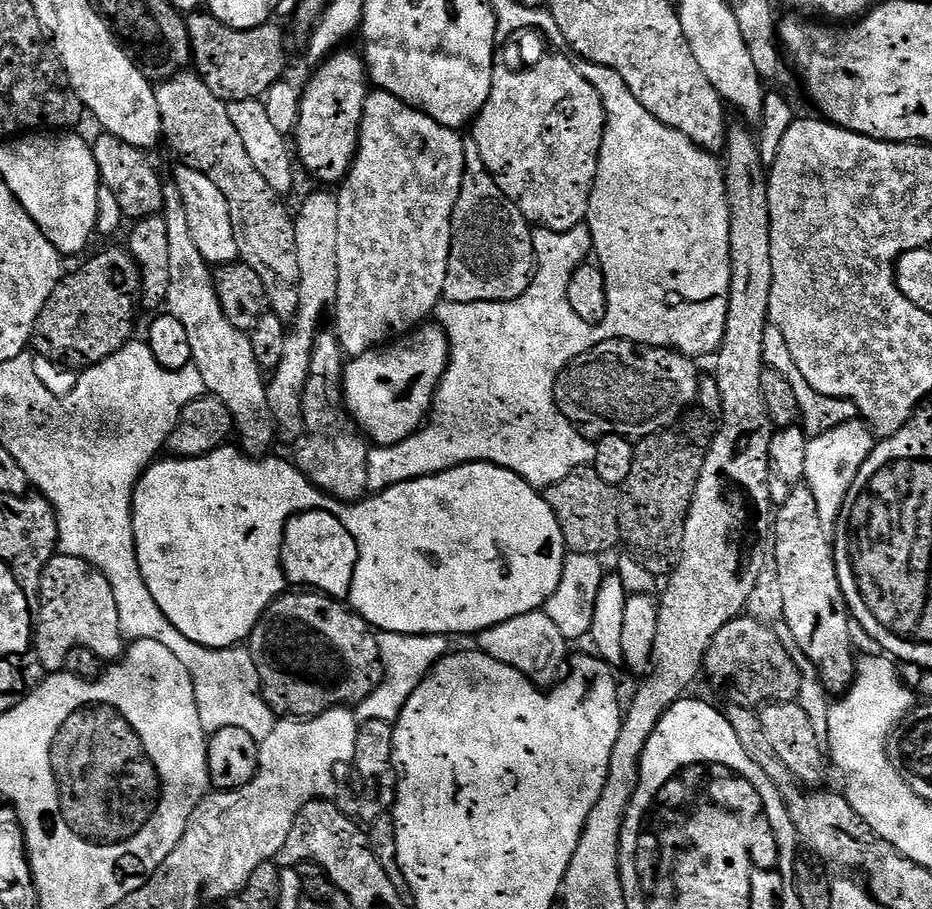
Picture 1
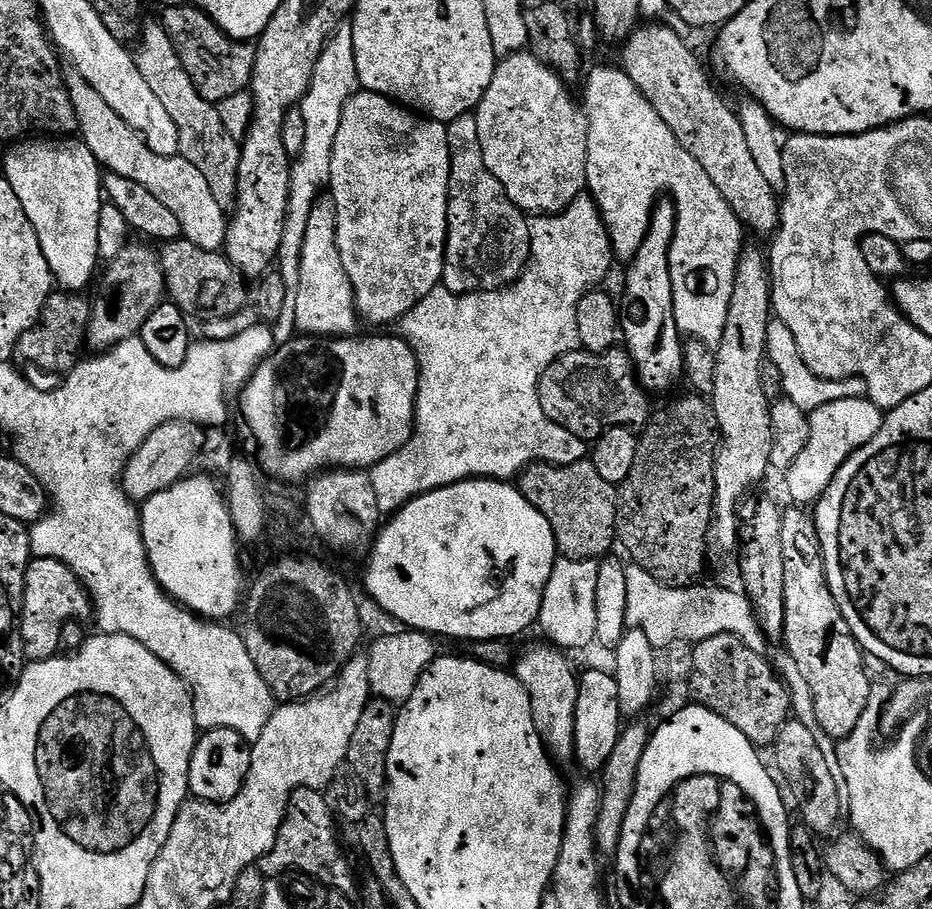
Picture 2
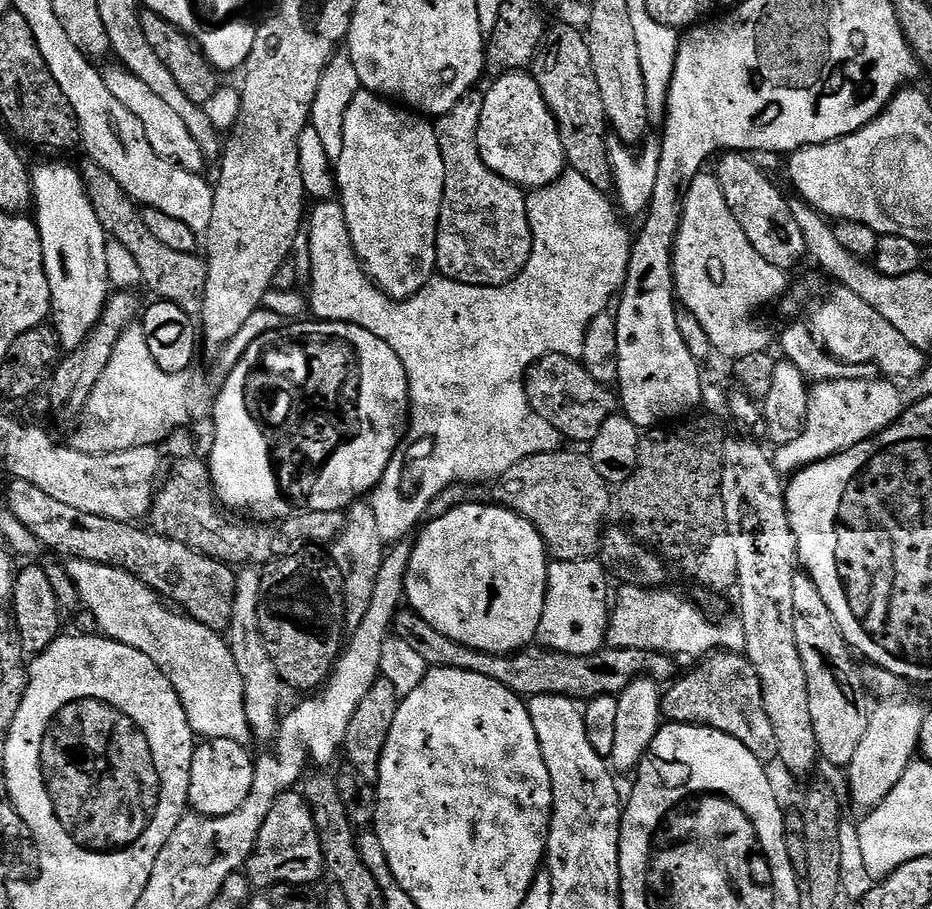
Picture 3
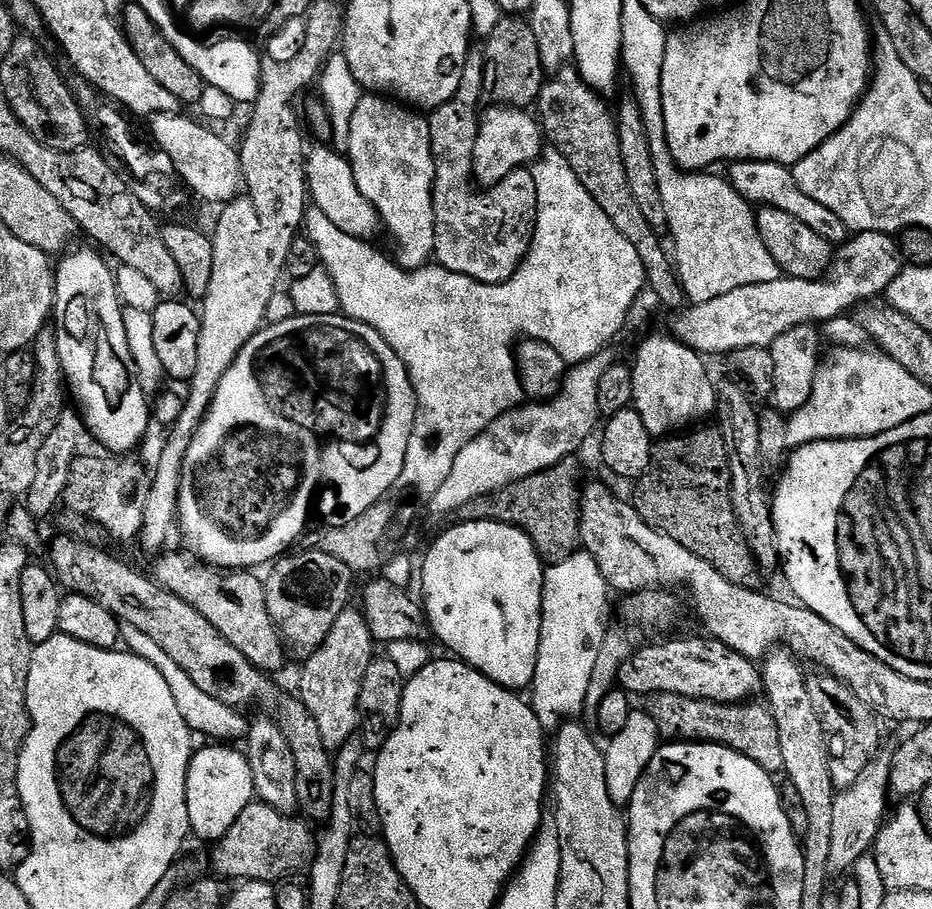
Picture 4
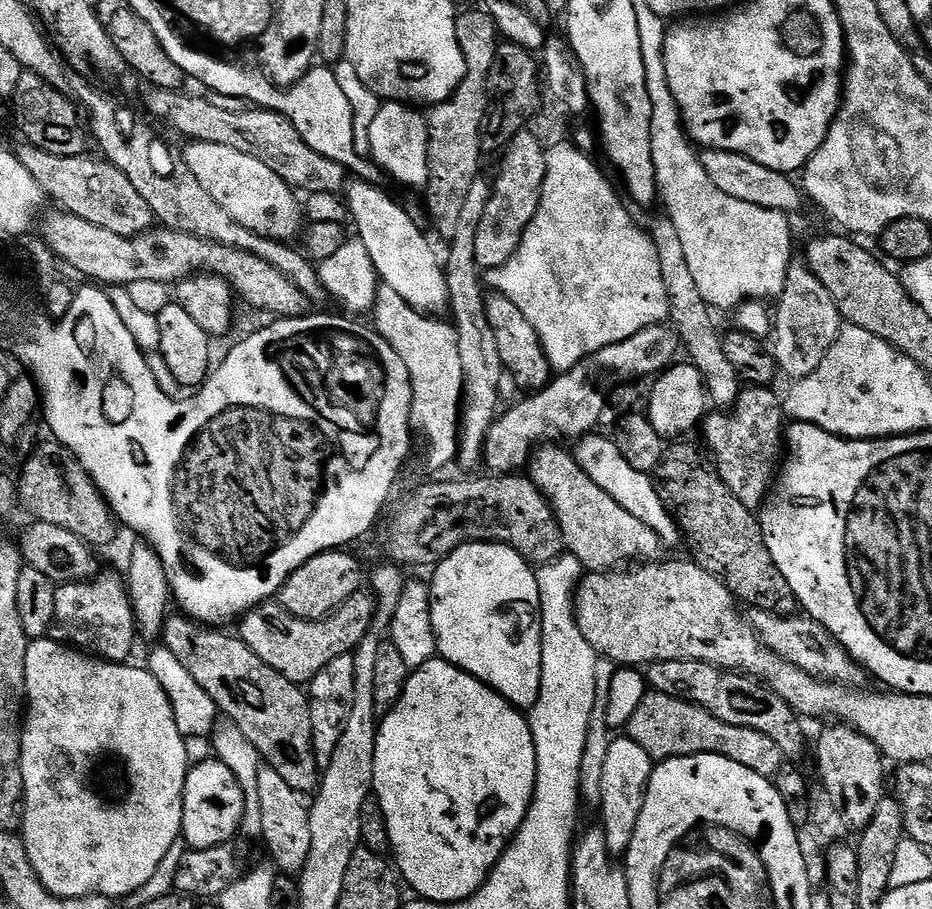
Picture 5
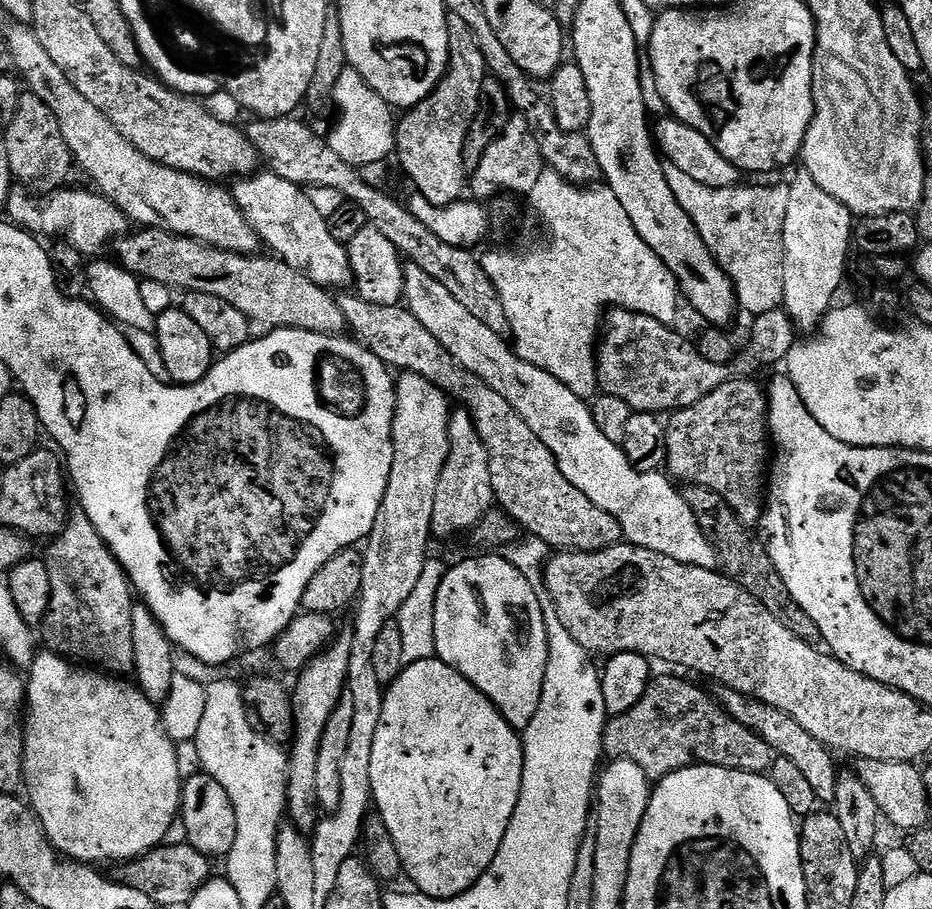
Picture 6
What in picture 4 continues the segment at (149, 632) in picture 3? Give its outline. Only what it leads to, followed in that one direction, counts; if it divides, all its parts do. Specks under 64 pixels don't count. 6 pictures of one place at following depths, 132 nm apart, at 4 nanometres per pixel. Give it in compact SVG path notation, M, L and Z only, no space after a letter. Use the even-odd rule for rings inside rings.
M125 624L122 628L122 640L127 651L150 662L150 666L154 666L158 670L158 674L162 674L162 678L166 678L166 686L170 686L170 694L174 694L174 702L178 702L178 710L193 733L201 732L204 736L212 736L208 738L216 742L236 742L236 739L239 741L245 735L246 721L244 722L240 717L243 715L228 704L218 702L218 698L206 694L206 690L198 690L198 686L194 686L194 682L188 677L186 670L182 670L182 666L178 666L178 662L174 662L174 658L169 658L147 634L142 634L142 630L134 630L134 626Z

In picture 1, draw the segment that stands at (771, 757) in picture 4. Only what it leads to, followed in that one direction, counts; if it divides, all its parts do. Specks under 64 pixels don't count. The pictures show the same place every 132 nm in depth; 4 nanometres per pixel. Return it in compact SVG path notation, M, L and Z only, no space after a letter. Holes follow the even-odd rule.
M747 614L726 622L726 626L714 634L710 646L704 651L703 671L709 672L716 680L725 680L741 696L737 696L741 701L752 706L792 702L799 694L799 670L790 654L769 625Z

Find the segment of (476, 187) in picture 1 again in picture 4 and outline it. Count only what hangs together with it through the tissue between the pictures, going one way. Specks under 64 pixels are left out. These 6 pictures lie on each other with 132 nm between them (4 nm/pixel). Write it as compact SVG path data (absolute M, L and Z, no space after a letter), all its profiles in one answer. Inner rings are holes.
M480 50L469 51L468 61L462 70L462 82L458 82L458 90L450 102L431 109L427 117L432 139L432 156L436 160L436 177L432 183L432 201L434 202L434 222L436 223L436 250L434 260L437 265L451 272L469 276L483 283L497 283L498 276L488 269L484 256L498 256L502 248L514 244L520 252L527 254L532 245L532 234L536 223L536 207L538 206L538 192L534 186L534 178L527 167L512 172L502 182L491 185L486 196L488 205L482 212L482 218L476 216L468 218L468 211L472 208L472 188L474 177L472 175L472 155L474 142L480 129L482 107L480 100L484 96L484 53Z

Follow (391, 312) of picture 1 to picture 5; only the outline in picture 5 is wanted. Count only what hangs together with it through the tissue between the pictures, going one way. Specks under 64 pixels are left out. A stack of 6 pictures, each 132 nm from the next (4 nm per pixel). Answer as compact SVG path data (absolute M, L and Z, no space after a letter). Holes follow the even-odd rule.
M399 102L381 103L378 114L374 114L374 122L370 122L367 151L385 177L393 176L398 183L408 188L423 189L429 178L427 115Z

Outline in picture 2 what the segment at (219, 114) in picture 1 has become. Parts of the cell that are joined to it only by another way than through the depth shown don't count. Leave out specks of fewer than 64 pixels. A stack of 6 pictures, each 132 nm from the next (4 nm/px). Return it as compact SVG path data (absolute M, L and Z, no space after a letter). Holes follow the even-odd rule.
M145 19L143 21L138 37L139 44L140 49L135 49L134 52L136 65L142 74L142 79L148 83L151 92L158 97L158 102L162 102L166 114L170 114L174 126L178 126L179 155L183 156L186 162L190 162L190 166L195 166L201 172L202 178L206 178L207 184L210 185L210 191L213 192L215 200L218 201L218 206L222 206L226 210L235 209L240 144L226 131L226 126L222 126L222 118L218 114L216 105L211 104L206 98L202 98L202 94L198 94L194 82L190 82L190 74L186 74L186 66L182 66L182 58L178 58L163 23L159 19L148 21Z

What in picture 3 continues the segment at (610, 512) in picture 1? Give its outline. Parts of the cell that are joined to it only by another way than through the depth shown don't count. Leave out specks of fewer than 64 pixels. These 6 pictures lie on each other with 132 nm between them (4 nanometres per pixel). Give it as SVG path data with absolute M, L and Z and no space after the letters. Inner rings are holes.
M543 452L534 454L522 462L518 462L506 474L491 485L491 503L498 504L502 508L508 508L511 512L517 512L522 518L526 518L538 530L538 534L544 540L544 547L548 549L548 555L553 561L565 560L591 560L600 551L600 541L606 531L604 519L608 511L613 511L614 496L610 491L608 481L598 474L591 455L580 452Z

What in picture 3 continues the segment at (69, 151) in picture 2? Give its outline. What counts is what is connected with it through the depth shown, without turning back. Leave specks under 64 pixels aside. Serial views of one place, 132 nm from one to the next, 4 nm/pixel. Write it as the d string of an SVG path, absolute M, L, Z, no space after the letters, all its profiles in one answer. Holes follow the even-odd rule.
M44 164L41 168L33 167L31 173L34 219L42 238L42 258L52 295L50 320L61 349L76 349L99 322L110 297L106 270L109 237L102 222L98 222L98 214L84 187L84 177L75 167Z

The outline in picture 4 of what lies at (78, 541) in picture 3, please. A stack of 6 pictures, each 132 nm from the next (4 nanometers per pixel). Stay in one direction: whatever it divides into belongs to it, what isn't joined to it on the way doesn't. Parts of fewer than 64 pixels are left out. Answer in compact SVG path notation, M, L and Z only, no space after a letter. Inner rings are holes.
M187 551L168 552L157 555L154 579L170 594L188 602L230 646L242 650L252 665L265 674L280 672L284 668L286 641L277 632L264 601L263 579L248 570L225 570L205 566Z

